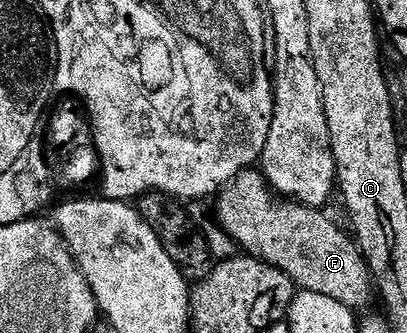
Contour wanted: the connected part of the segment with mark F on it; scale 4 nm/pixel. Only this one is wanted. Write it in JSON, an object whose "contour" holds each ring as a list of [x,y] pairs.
{"contour":[[[260,170],[241,172],[229,185],[221,189],[215,203],[217,203],[216,223],[231,234],[238,249],[257,260],[262,260],[264,264],[283,270],[298,289],[315,294],[327,294],[327,298],[335,298],[335,302],[343,302],[343,306],[354,310],[365,308],[375,300],[375,281],[373,275],[369,273],[369,264],[361,255],[361,249],[357,247],[356,239],[348,231],[345,233],[331,217],[324,216],[326,214],[324,211],[276,195],[270,188],[264,172]]]}

